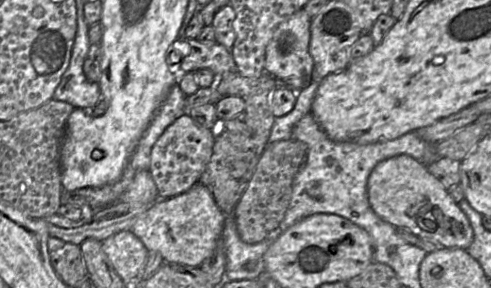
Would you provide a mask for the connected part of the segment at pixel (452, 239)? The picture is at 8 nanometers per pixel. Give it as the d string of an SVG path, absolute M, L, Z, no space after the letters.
M408 155L390 157L378 163L367 181L368 200L373 211L384 221L395 227L404 227L414 235L430 240L439 247L466 250L473 242L472 226L442 184L428 171L426 166Z

